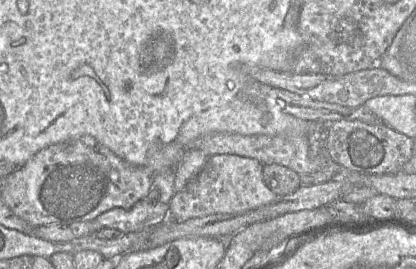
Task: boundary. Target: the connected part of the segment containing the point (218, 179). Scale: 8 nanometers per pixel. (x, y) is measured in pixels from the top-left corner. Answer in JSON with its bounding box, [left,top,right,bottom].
[169,154,279,222]

